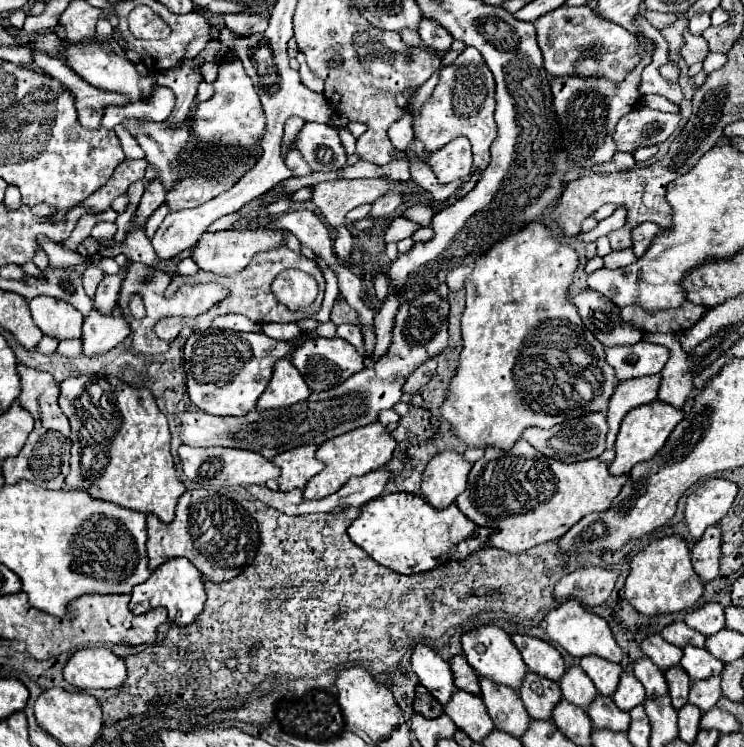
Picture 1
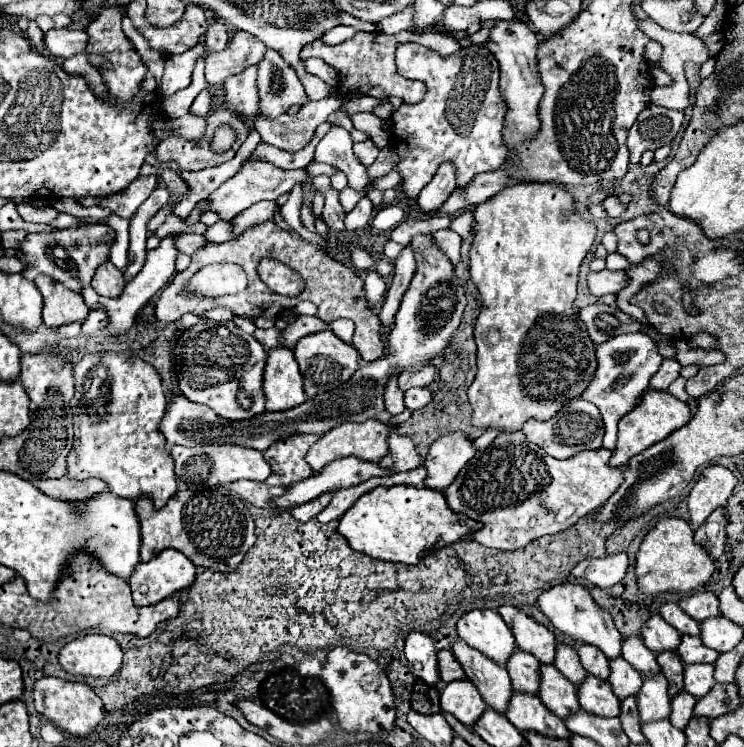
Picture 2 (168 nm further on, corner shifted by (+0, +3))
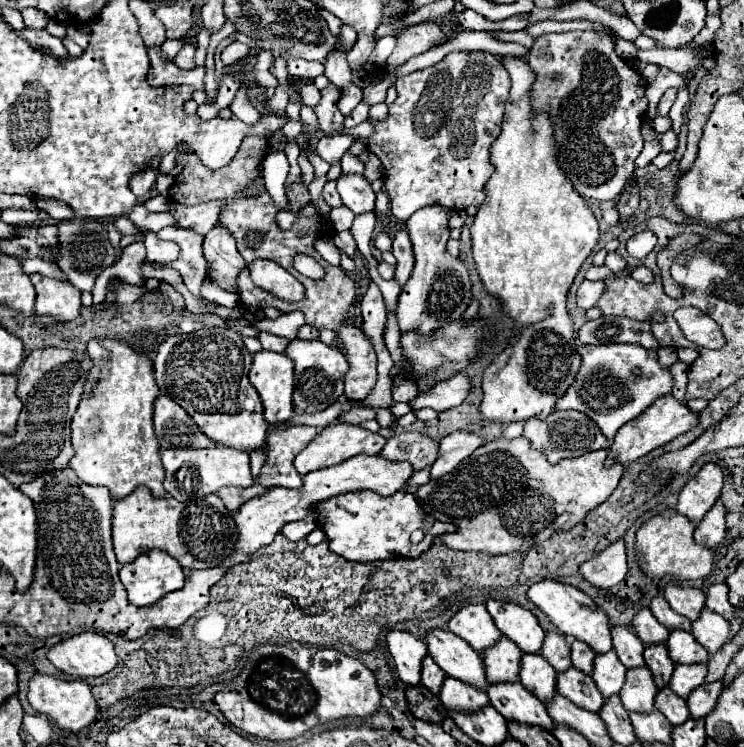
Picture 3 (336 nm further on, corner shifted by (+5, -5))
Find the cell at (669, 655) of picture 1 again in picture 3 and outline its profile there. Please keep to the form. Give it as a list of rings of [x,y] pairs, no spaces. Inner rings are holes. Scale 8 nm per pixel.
[[[641,608],[635,614],[631,628],[637,632],[643,644],[663,644],[669,636],[669,630],[661,622],[657,622],[657,618],[649,612],[649,608]]]

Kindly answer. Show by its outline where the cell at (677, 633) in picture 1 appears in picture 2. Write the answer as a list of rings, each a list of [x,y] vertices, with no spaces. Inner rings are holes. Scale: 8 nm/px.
[[[664,604],[660,608],[662,618],[674,626],[680,634],[688,634],[688,636],[700,636],[700,624],[696,620],[692,620],[686,612],[680,610],[678,604]]]

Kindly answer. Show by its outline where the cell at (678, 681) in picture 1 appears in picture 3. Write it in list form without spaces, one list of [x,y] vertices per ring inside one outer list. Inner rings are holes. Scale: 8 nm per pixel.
[[[651,644],[645,648],[643,652],[645,658],[645,666],[651,670],[653,680],[657,684],[657,688],[665,688],[669,684],[669,676],[673,674],[673,660],[669,658],[669,652],[665,648],[665,644]]]

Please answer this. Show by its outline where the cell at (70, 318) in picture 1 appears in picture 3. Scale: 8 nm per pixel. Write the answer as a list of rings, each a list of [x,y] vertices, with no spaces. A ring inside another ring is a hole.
[[[31,274],[31,282],[37,290],[37,300],[35,300],[37,314],[49,314],[65,322],[79,316],[81,292],[73,288],[67,280]]]

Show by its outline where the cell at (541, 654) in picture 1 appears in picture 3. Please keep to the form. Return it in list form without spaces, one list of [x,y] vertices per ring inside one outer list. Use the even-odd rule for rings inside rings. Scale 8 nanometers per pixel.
[[[487,600],[487,610],[493,616],[495,626],[505,634],[509,640],[513,640],[523,652],[539,654],[543,644],[543,628],[539,626],[535,614],[531,614],[527,608],[511,602],[501,600]]]

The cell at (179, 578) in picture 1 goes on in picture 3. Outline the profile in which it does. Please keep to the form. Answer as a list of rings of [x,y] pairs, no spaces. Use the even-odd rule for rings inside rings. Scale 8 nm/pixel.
[[[149,550],[137,560],[123,564],[119,580],[135,606],[149,606],[169,592],[183,588],[185,574],[179,562],[163,550]]]

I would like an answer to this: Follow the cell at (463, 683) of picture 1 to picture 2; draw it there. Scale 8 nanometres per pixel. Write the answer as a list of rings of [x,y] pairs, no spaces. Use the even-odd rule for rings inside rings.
[[[440,650],[438,652],[438,668],[440,668],[440,678],[442,682],[454,682],[454,680],[466,680],[466,674],[462,672],[462,666],[454,658],[450,650]]]

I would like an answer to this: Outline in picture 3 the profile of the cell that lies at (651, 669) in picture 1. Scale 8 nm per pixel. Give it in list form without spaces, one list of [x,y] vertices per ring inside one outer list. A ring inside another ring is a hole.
[[[611,626],[611,634],[613,634],[613,640],[615,640],[615,652],[617,652],[617,656],[619,656],[619,660],[623,662],[625,668],[645,666],[645,660],[643,660],[645,646],[631,628]]]

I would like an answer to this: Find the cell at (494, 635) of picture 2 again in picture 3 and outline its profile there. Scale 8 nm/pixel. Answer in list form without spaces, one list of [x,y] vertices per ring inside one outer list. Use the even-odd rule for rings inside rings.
[[[483,604],[463,606],[455,616],[447,622],[447,628],[471,644],[473,650],[483,652],[493,640],[501,638],[499,628],[493,624],[487,608]]]

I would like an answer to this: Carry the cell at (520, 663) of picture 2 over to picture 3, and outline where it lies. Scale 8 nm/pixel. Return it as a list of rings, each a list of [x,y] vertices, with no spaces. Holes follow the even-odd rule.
[[[501,636],[493,646],[489,646],[483,654],[485,678],[493,682],[517,682],[519,680],[519,662],[521,650],[507,636]]]

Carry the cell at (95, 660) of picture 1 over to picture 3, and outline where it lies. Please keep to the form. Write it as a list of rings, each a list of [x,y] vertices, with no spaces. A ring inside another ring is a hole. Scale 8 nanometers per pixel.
[[[85,630],[67,640],[61,640],[49,648],[47,658],[61,672],[77,678],[103,676],[103,672],[113,670],[117,664],[113,642],[95,630]]]

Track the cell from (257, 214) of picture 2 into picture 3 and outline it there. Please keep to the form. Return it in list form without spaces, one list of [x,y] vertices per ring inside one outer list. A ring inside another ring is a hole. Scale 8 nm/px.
[[[215,226],[207,232],[203,256],[207,260],[207,276],[225,292],[237,292],[237,274],[247,264],[241,258],[233,236],[229,236],[225,228]]]

